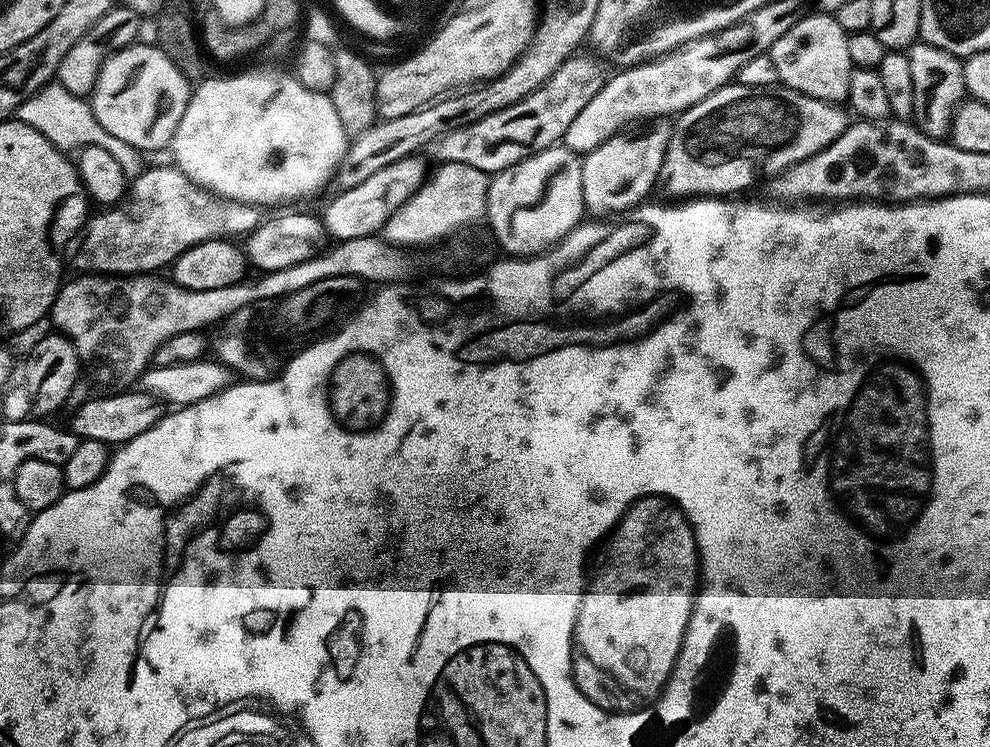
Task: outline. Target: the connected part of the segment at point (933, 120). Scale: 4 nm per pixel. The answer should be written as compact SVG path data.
M917 42L907 49L910 79L914 81L914 110L911 119L928 136L944 138L952 127L952 115L965 99L964 66L959 56L952 56L938 46Z

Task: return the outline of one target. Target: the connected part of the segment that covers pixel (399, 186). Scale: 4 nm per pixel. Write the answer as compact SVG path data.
M417 155L399 159L398 162L392 162L390 166L375 171L358 186L339 191L339 195L327 206L324 216L322 215L325 233L329 233L338 242L379 233L390 214L401 207L424 183L426 172L423 172L418 159L420 158Z

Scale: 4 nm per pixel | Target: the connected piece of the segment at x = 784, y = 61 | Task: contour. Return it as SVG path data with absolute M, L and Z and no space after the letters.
M825 12L818 14L809 13L794 26L790 28L781 38L778 38L774 46L771 47L768 55L774 62L777 79L785 86L798 93L804 93L808 97L818 98L822 101L841 103L848 97L849 76L853 72L854 65L849 54L847 32L844 31L835 15Z

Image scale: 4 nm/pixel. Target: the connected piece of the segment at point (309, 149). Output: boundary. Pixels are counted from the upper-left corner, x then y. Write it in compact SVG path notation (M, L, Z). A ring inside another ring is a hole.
M252 68L249 72L240 72L237 76L216 76L213 80L201 79L200 85L191 89L186 114L182 114L182 122L178 122L178 130L174 134L170 145L171 159L175 167L184 171L188 177L199 184L202 188L207 188L220 196L227 197L228 200L241 200L244 204L282 204L286 200L296 200L299 196L308 196L324 179L328 176L328 171L335 169L348 151L350 143L349 133L345 132L342 122L338 118L338 112L334 110L331 99L323 92L315 92L302 82L297 80L291 71L279 72L276 68Z

